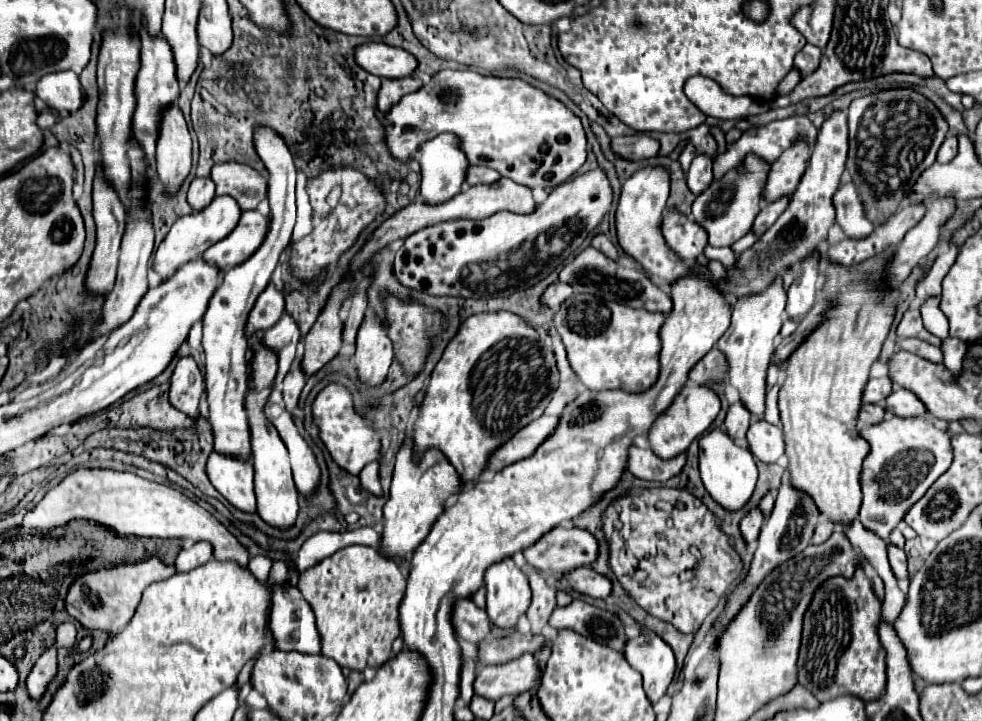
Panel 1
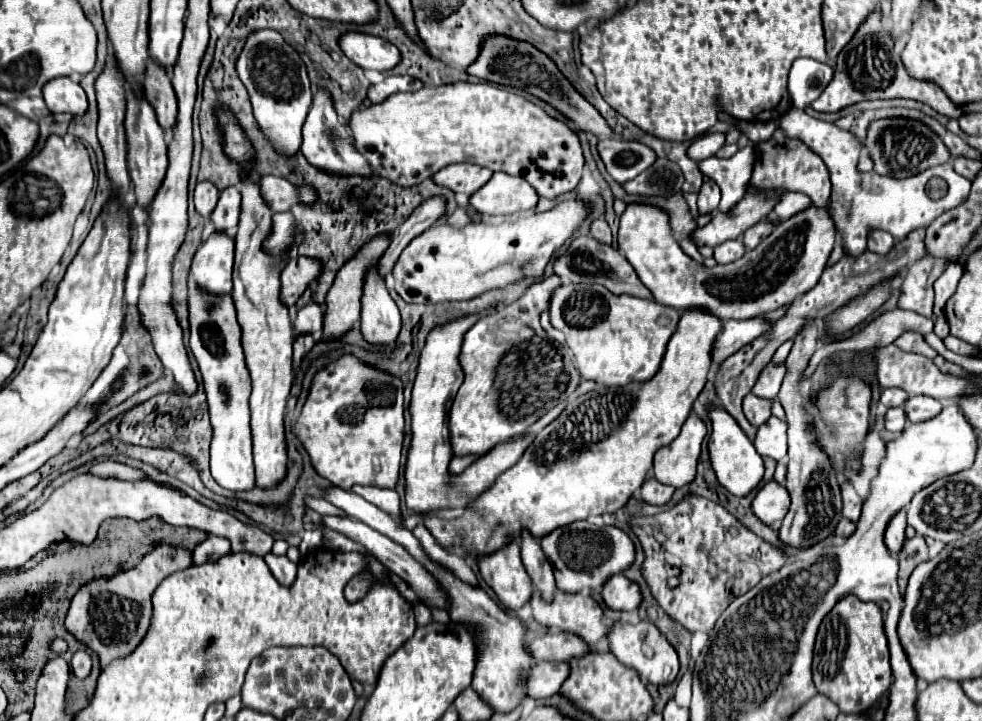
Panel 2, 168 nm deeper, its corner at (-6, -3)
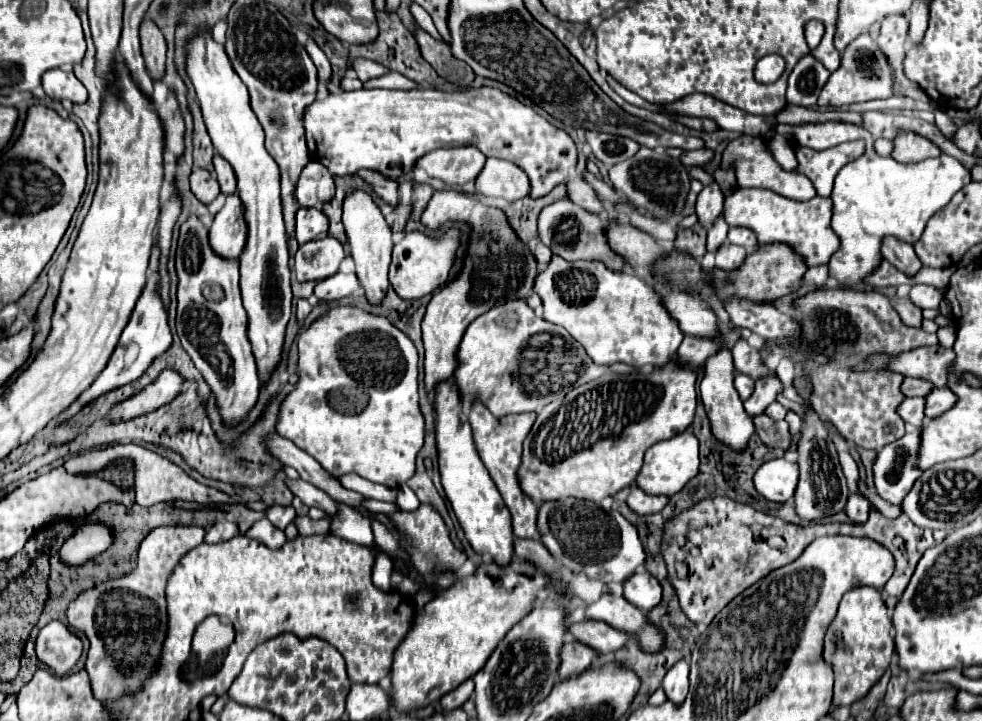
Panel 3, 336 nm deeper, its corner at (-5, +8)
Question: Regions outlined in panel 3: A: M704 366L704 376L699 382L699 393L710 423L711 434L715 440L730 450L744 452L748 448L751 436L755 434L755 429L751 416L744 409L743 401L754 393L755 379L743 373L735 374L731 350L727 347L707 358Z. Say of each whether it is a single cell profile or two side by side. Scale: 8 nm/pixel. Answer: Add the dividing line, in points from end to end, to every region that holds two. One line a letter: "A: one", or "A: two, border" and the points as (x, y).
A: two, border (734, 373), (733, 385), (737, 394), (743, 400)

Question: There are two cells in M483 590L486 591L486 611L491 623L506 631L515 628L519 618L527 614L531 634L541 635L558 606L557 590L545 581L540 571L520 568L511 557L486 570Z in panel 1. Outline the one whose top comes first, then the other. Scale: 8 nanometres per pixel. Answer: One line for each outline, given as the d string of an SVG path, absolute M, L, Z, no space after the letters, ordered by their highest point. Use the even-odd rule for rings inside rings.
M511 557L486 570L483 590L486 591L486 611L491 623L506 631L515 628L519 618L527 613L531 605L532 590L527 572L518 567Z
M527 568L526 572L532 590L532 601L526 616L531 624L531 634L541 635L543 628L549 624L551 614L558 606L557 590L545 581L537 569Z

